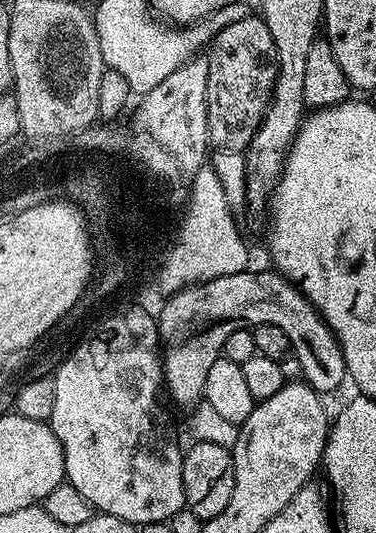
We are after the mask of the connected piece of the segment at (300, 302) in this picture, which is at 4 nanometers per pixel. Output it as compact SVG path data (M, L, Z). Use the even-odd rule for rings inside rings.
M246 269L230 276L215 277L213 280L184 287L165 299L166 303L162 305L161 315L159 314L157 319L157 330L159 347L163 352L163 387L168 398L170 395L177 403L193 403L196 399L200 400L205 394L207 369L211 369L211 365L215 365L215 361L224 352L227 337L231 337L231 333L236 331L257 327L260 323L279 325L279 329L287 333L290 344L295 345L295 356L302 366L301 379L319 393L333 391L341 382L346 382L347 372L341 343L332 329L325 324L320 311L309 302L309 298L296 283L276 270L268 270Z

